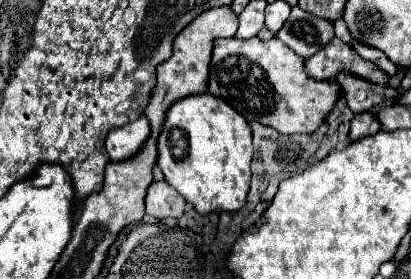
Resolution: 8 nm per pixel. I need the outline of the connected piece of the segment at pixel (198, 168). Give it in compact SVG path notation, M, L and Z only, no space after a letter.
M200 93L200 95L188 95L184 99L178 99L168 107L166 119L162 123L162 131L158 135L158 157L156 165L162 169L166 181L186 199L194 205L198 213L212 213L216 209L222 211L236 211L242 209L246 203L248 187L252 177L252 131L248 121L234 111L224 99L212 95L212 93Z

